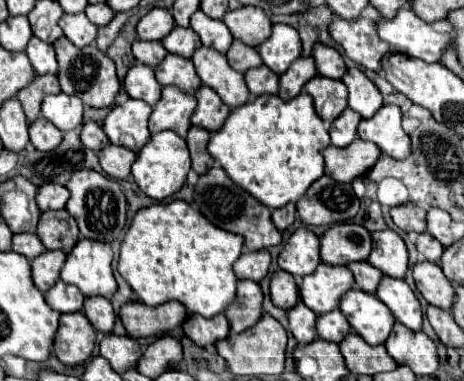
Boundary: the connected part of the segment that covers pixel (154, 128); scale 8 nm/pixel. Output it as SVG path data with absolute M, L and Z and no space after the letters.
M165 86L159 102L155 104L151 116L149 116L149 130L151 134L173 130L181 138L187 136L187 130L191 126L189 118L195 112L195 96L177 90L175 86Z

